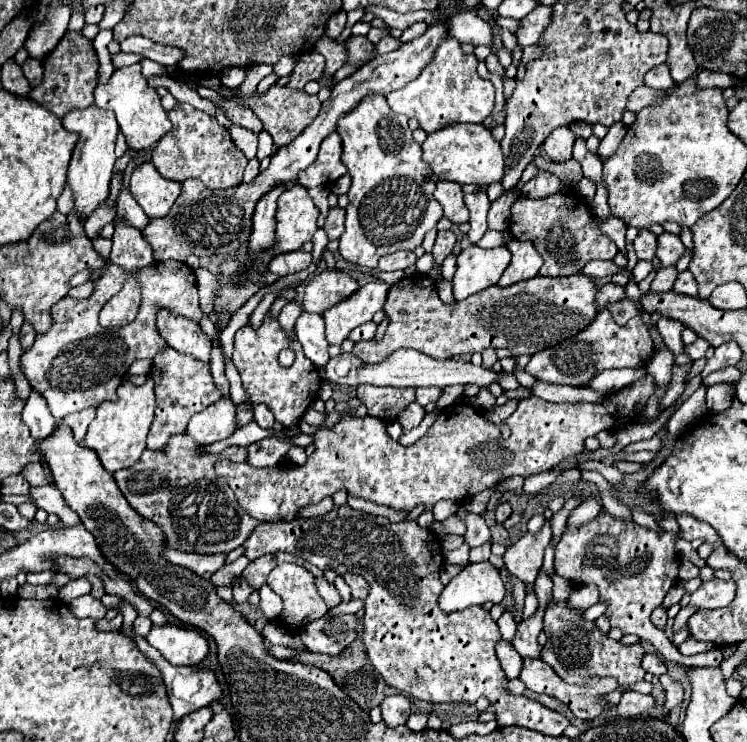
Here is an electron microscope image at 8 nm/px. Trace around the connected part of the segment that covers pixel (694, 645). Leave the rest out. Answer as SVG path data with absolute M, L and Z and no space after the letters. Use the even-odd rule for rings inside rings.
M686 640L678 646L678 650L684 654L684 656L692 656L692 654L700 654L700 652L710 652L710 650L716 650L718 646L712 644L712 642L698 642L698 640Z

